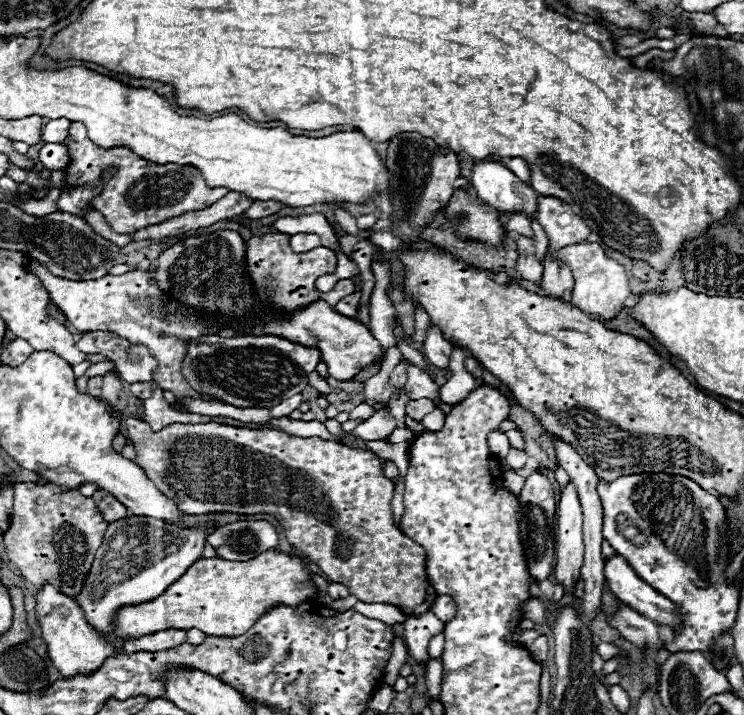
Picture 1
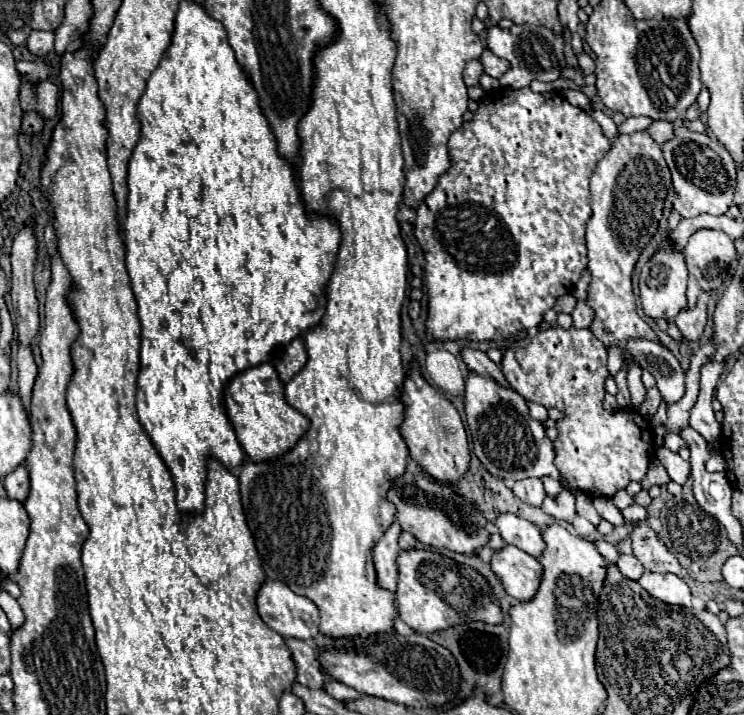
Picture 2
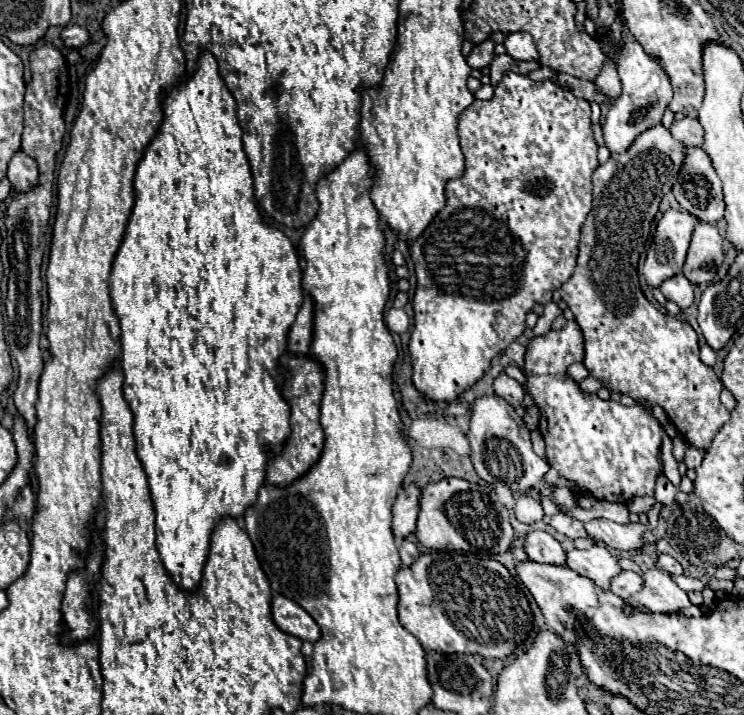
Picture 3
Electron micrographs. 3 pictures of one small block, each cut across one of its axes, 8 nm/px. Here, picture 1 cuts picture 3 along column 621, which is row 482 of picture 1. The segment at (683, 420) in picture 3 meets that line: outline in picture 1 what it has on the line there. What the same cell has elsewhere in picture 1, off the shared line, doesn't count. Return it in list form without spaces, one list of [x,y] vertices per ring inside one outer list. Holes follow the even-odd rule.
[[[106,404],[108,414],[116,416],[118,420],[122,420],[122,424],[126,426],[126,436],[134,440],[134,448],[136,448],[136,464],[140,464],[140,468],[146,472],[146,476],[156,484],[156,488],[160,488],[160,492],[164,492],[164,496],[176,500],[178,508],[184,514],[222,514],[222,512],[232,512],[232,514],[272,514],[274,518],[280,520],[280,524],[284,526],[286,532],[286,540],[290,544],[294,544],[302,554],[306,554],[314,564],[318,564],[322,568],[322,572],[328,576],[330,582],[338,582],[348,586],[350,594],[356,596],[360,602],[366,604],[390,604],[396,606],[402,614],[406,616],[420,616],[424,612],[428,612],[436,600],[436,592],[434,588],[428,584],[428,576],[426,576],[426,552],[420,544],[416,544],[414,540],[406,538],[392,520],[392,494],[394,494],[394,482],[390,478],[386,478],[382,474],[382,466],[380,466],[380,458],[374,452],[366,452],[366,450],[352,450],[346,448],[342,444],[330,442],[330,440],[322,440],[322,438],[298,438],[298,436],[288,436],[284,432],[278,430],[254,430],[254,428],[236,428],[236,426],[228,426],[228,424],[170,424],[164,426],[160,432],[152,432],[150,426],[142,420],[136,420],[132,416],[120,414],[112,404]]]

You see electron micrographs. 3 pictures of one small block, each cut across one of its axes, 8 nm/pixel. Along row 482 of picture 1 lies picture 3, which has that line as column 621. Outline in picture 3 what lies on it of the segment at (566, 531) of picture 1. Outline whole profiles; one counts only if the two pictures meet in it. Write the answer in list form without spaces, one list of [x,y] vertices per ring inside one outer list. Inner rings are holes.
[[[594,544],[590,550],[568,550],[566,566],[578,572],[580,576],[594,580],[604,590],[608,590],[610,580],[622,572],[618,560],[608,552],[608,548],[598,544]]]

